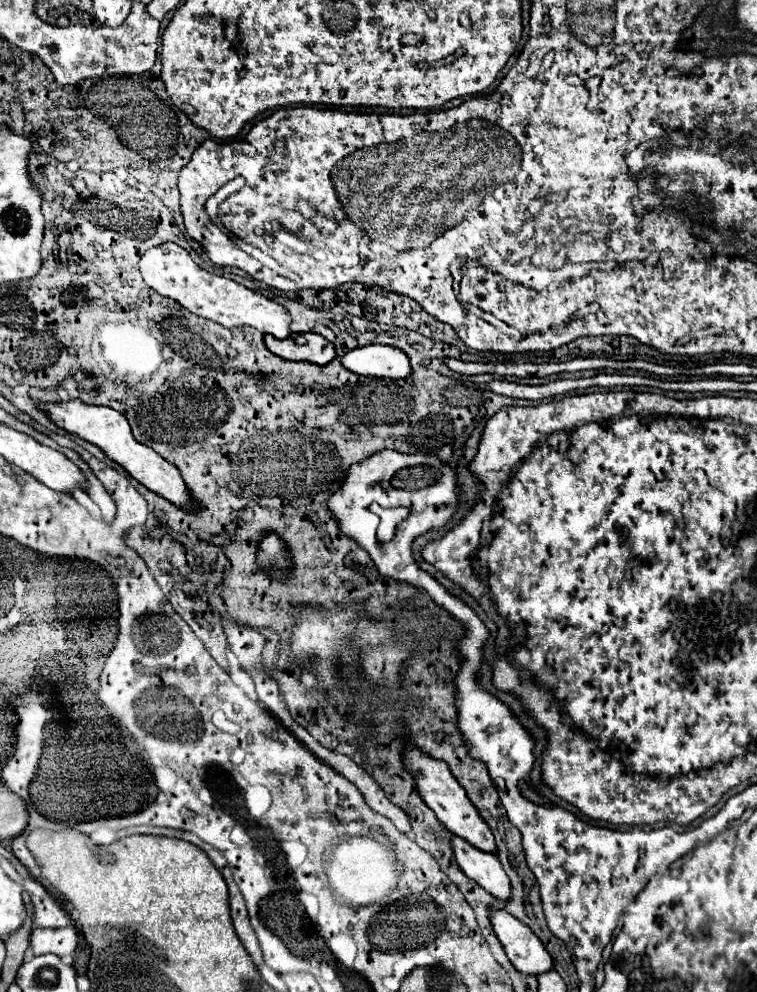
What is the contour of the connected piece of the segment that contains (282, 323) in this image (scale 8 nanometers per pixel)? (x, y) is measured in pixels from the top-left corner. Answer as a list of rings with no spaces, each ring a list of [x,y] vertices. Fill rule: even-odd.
[[[162,243],[148,249],[140,259],[140,273],[146,285],[152,287],[156,293],[174,299],[194,315],[216,321],[222,327],[230,329],[238,325],[250,325],[262,333],[274,335],[276,339],[286,339],[290,335],[290,313],[282,305],[274,303],[272,299],[266,299],[256,291],[246,289],[240,283],[234,283],[232,279],[212,275],[200,269],[192,261],[190,253],[178,247],[176,243]]]

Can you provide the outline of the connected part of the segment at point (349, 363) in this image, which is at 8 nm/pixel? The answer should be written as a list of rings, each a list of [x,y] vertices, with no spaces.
[[[366,345],[356,347],[340,357],[340,363],[364,377],[388,377],[402,379],[410,371],[410,359],[396,347],[388,345]]]

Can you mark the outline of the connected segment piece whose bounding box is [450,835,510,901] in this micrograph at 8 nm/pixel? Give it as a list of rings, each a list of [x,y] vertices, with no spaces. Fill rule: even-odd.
[[[450,835],[450,843],[460,871],[484,887],[490,895],[506,901],[510,895],[510,879],[500,867],[496,855],[480,851],[458,835]]]

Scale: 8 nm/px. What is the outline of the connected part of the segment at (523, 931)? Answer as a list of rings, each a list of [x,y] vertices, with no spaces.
[[[504,909],[490,911],[490,923],[512,965],[526,975],[540,975],[554,967],[542,941]]]

